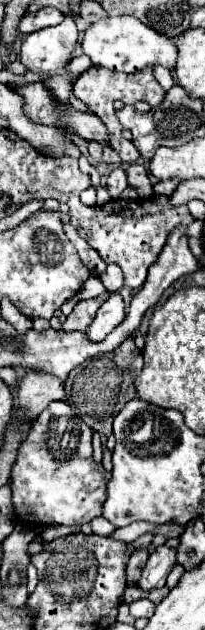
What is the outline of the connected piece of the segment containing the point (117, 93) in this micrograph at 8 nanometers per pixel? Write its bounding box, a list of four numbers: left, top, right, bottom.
[73,66,165,162]

